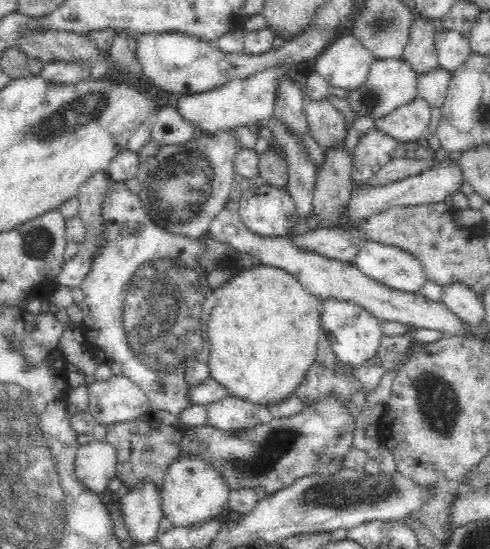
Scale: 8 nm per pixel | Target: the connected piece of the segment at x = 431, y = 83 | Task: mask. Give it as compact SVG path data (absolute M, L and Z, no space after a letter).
M441 68L418 74L417 96L425 99L431 107L441 108L445 102L450 81L450 71Z

